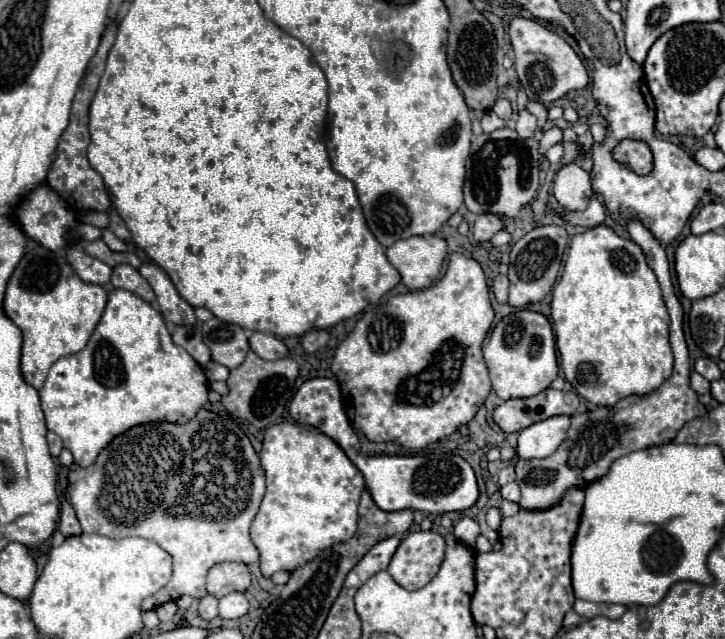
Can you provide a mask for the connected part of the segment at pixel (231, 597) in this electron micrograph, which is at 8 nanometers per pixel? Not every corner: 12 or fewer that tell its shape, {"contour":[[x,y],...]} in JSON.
{"contour":[[242,592],[220,598],[220,618],[240,618],[248,612]]}

